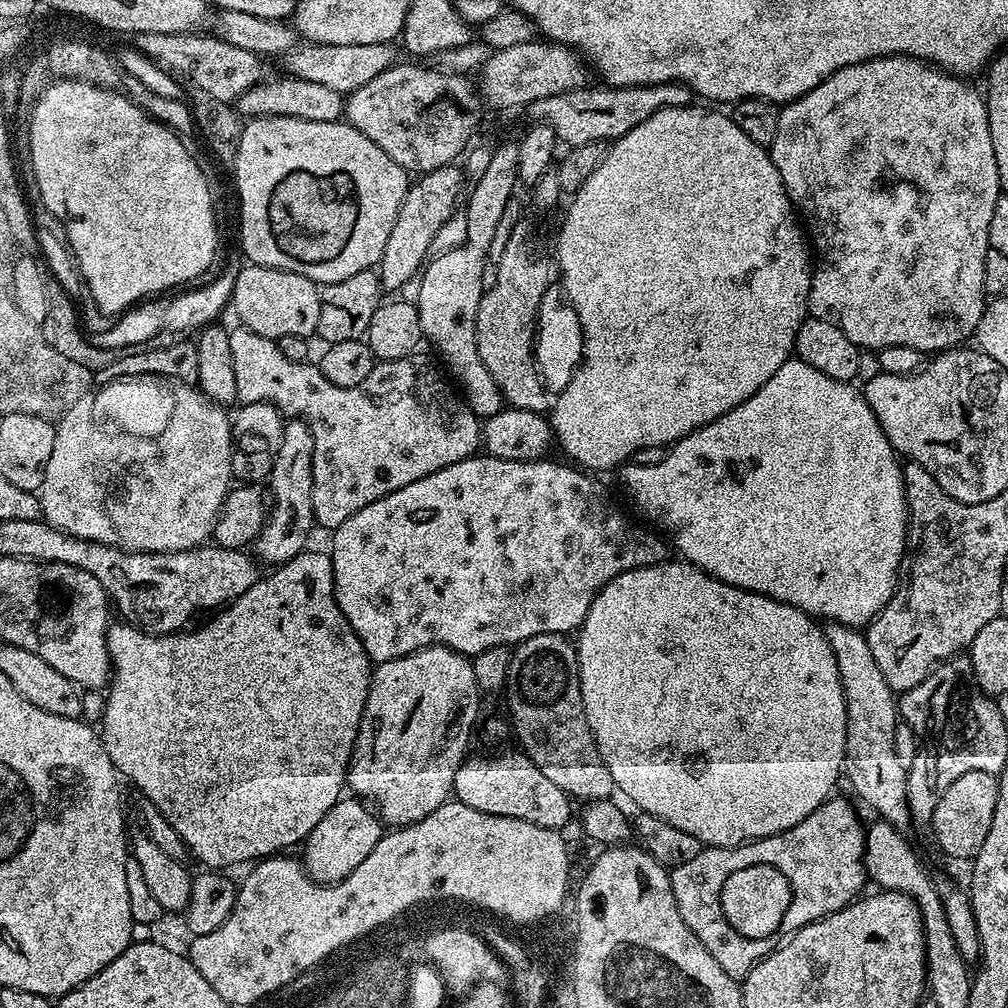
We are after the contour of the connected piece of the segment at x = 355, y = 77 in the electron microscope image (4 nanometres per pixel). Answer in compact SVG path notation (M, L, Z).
M302 42L285 52L282 56L284 61L283 71L294 78L302 78L306 82L318 82L321 86L327 86L329 90L341 94L347 94L358 90L358 86L366 86L366 82L378 78L387 68L397 63L395 47L392 44L375 44L374 46L330 46L329 44L309 44Z

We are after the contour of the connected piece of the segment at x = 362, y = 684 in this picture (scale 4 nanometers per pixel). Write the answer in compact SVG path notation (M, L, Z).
M303 550L298 553L293 560L287 560L285 564L273 567L269 574L261 575L254 586L250 586L250 590L246 590L246 594L242 594L236 600L231 601L227 606L221 607L215 613L216 616L209 624L204 624L201 628L196 628L193 632L189 630L181 630L171 634L153 634L143 631L136 627L135 624L127 622L109 623L108 625L108 659L110 661L110 683L107 685L108 701L104 704L104 728L102 727L102 739L106 754L110 754L110 762L116 767L117 773L121 777L124 776L137 788L143 799L154 802L154 806L158 806L158 810L166 818L166 822L170 822L170 826L174 826L174 830L178 830L178 834L182 838L185 849L189 853L192 852L201 860L203 867L208 870L232 870L235 864L247 865L249 862L259 862L269 856L287 853L288 848L303 845L304 839L310 834L310 830L314 830L314 826L318 826L318 822L322 822L322 817L326 814L326 810L330 810L330 806L334 806L345 791L346 781L348 779L348 763L352 757L354 750L354 742L358 738L358 726L362 722L362 710L366 706L366 694L370 690L370 682L372 681L373 661L368 659L366 650L362 646L362 642L358 638L358 634L354 634L354 630L350 626L350 622L346 622L346 614L342 614L342 610L336 601L336 591L334 590L334 582L332 581L332 558L327 551L310 552L311 550Z

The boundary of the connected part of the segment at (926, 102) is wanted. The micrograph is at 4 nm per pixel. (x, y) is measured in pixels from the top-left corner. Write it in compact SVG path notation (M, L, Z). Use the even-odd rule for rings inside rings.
M874 56L870 60L863 60L861 64L846 66L838 70L830 78L826 78L814 90L810 90L798 100L793 100L791 104L783 105L779 109L778 134L774 134L774 142L770 145L772 161L774 166L778 166L778 174L782 178L782 186L786 186L786 194L790 198L792 207L796 209L807 235L810 237L810 244L813 249L820 251L820 265L815 265L808 291L808 311L807 315L814 320L830 322L830 326L838 326L850 342L854 342L856 347L861 350L873 348L879 350L886 346L910 346L922 354L935 354L944 351L946 348L954 348L965 343L964 340L975 333L982 318L986 305L986 293L984 287L980 284L980 275L982 274L982 262L986 262L988 253L988 227L990 226L990 217L994 215L994 202L1002 195L1000 187L1000 175L998 174L998 162L994 158L994 142L990 138L990 126L988 125L988 105L985 97L980 96L971 88L967 79L954 76L951 72L945 72L942 68L937 68L930 64L925 64L922 60L916 60L912 56Z

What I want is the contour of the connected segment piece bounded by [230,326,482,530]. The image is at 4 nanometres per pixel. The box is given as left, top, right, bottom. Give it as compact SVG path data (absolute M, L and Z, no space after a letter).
M243 326L233 327L230 331L230 354L234 358L234 386L236 387L236 399L240 404L253 404L254 402L273 404L280 411L281 416L299 418L308 424L310 434L313 435L313 514L315 523L328 528L327 530L336 529L339 524L346 522L346 518L350 518L350 514L358 514L358 510L362 510L362 506L366 506L370 502L378 502L378 498L382 498L394 490L398 490L402 486L410 486L410 482L418 482L418 478L426 478L437 472L439 468L445 468L454 462L462 462L468 456L477 455L478 449L481 447L482 420L457 395L453 385L446 379L445 373L439 367L436 369L426 357L420 356L421 354L403 356L397 360L381 360L374 370L370 370L370 374L366 374L363 382L358 382L358 386L346 386L345 388L334 386L334 382L327 380L315 363L290 362L290 358L286 358L282 354L277 341L262 338L262 334L254 334L249 328Z

